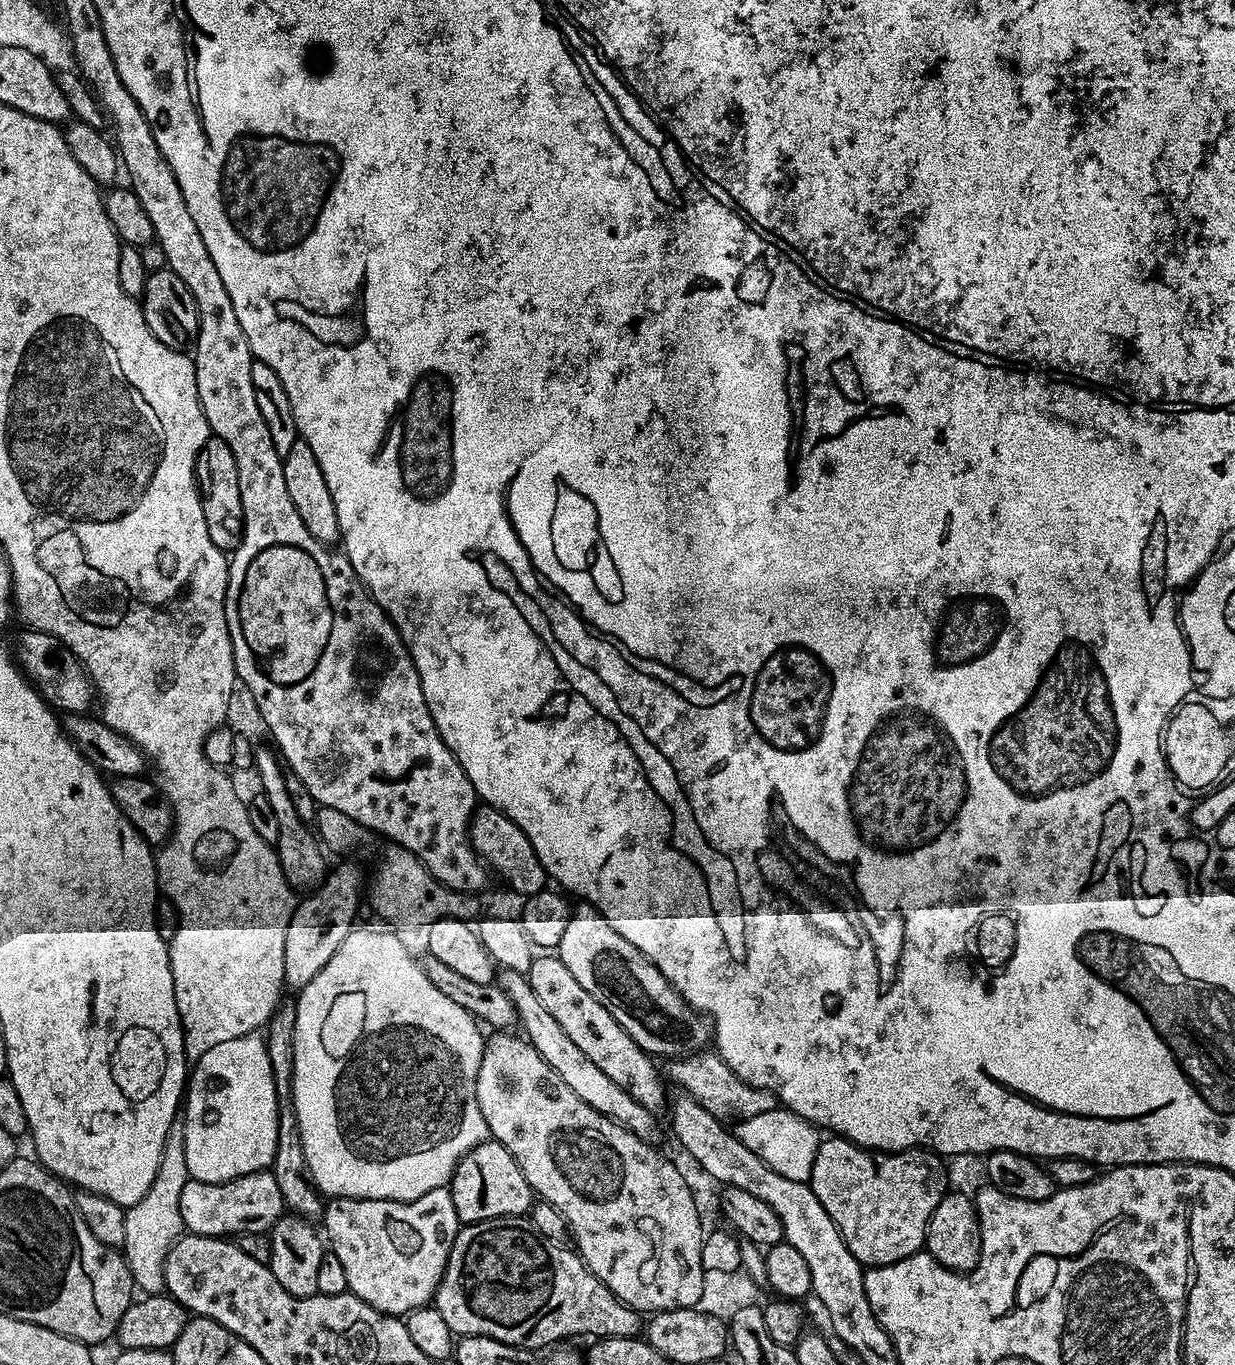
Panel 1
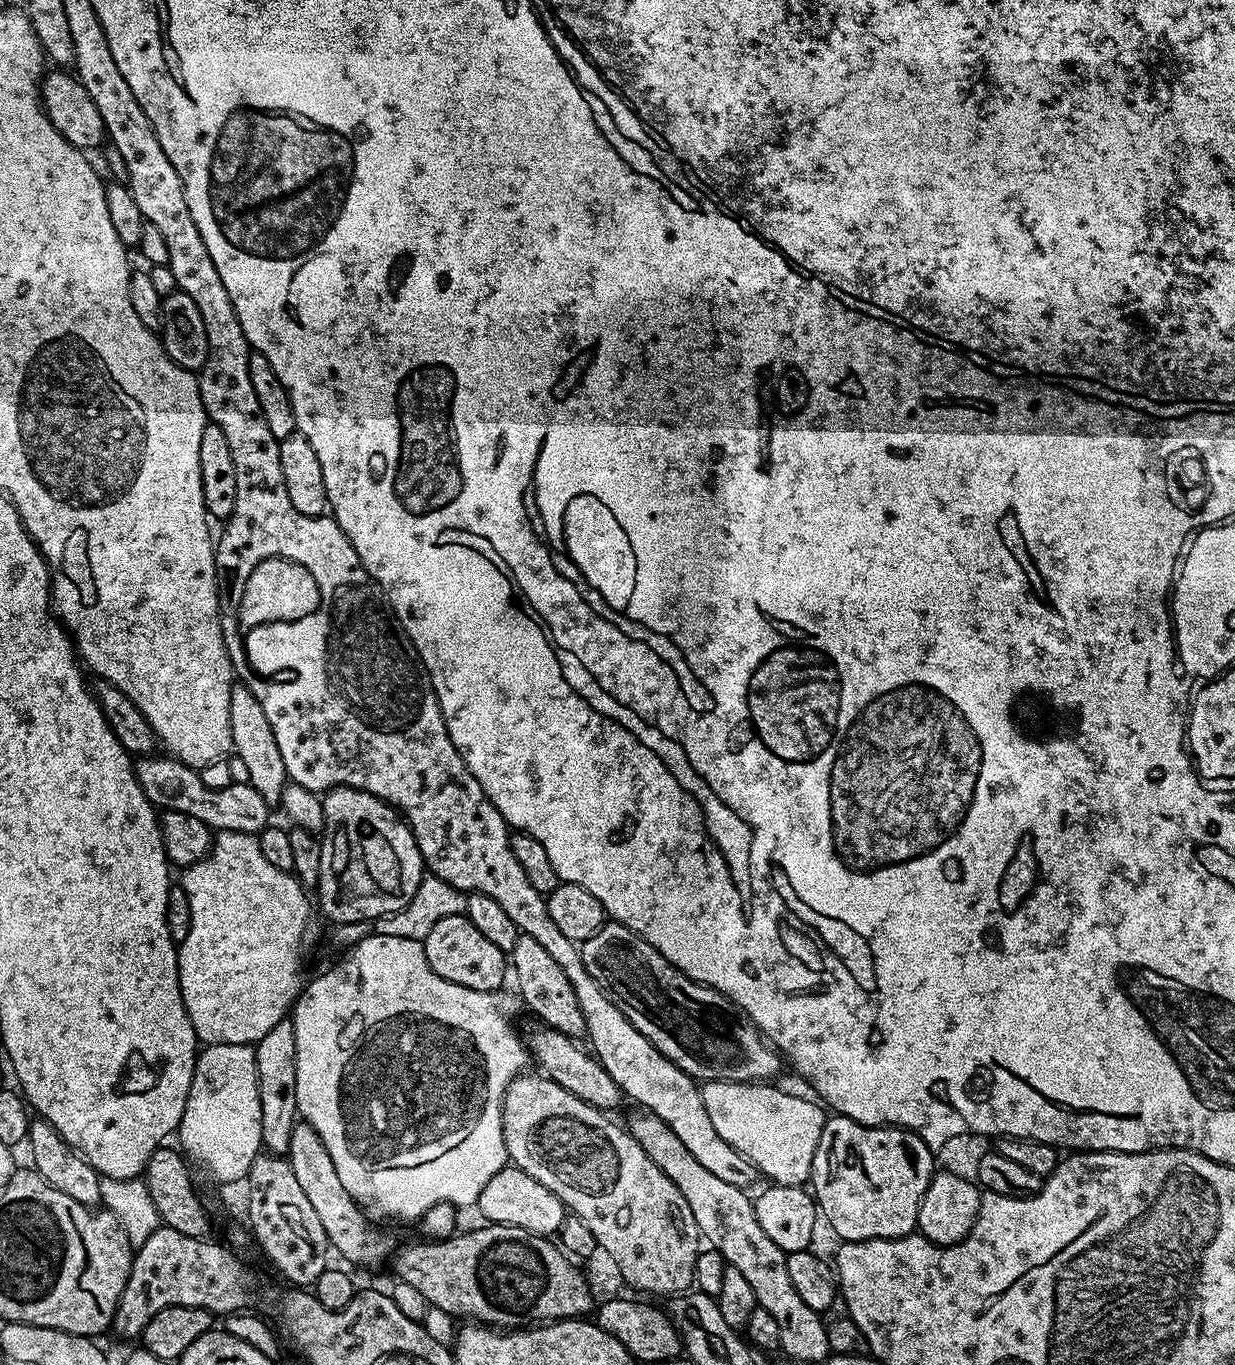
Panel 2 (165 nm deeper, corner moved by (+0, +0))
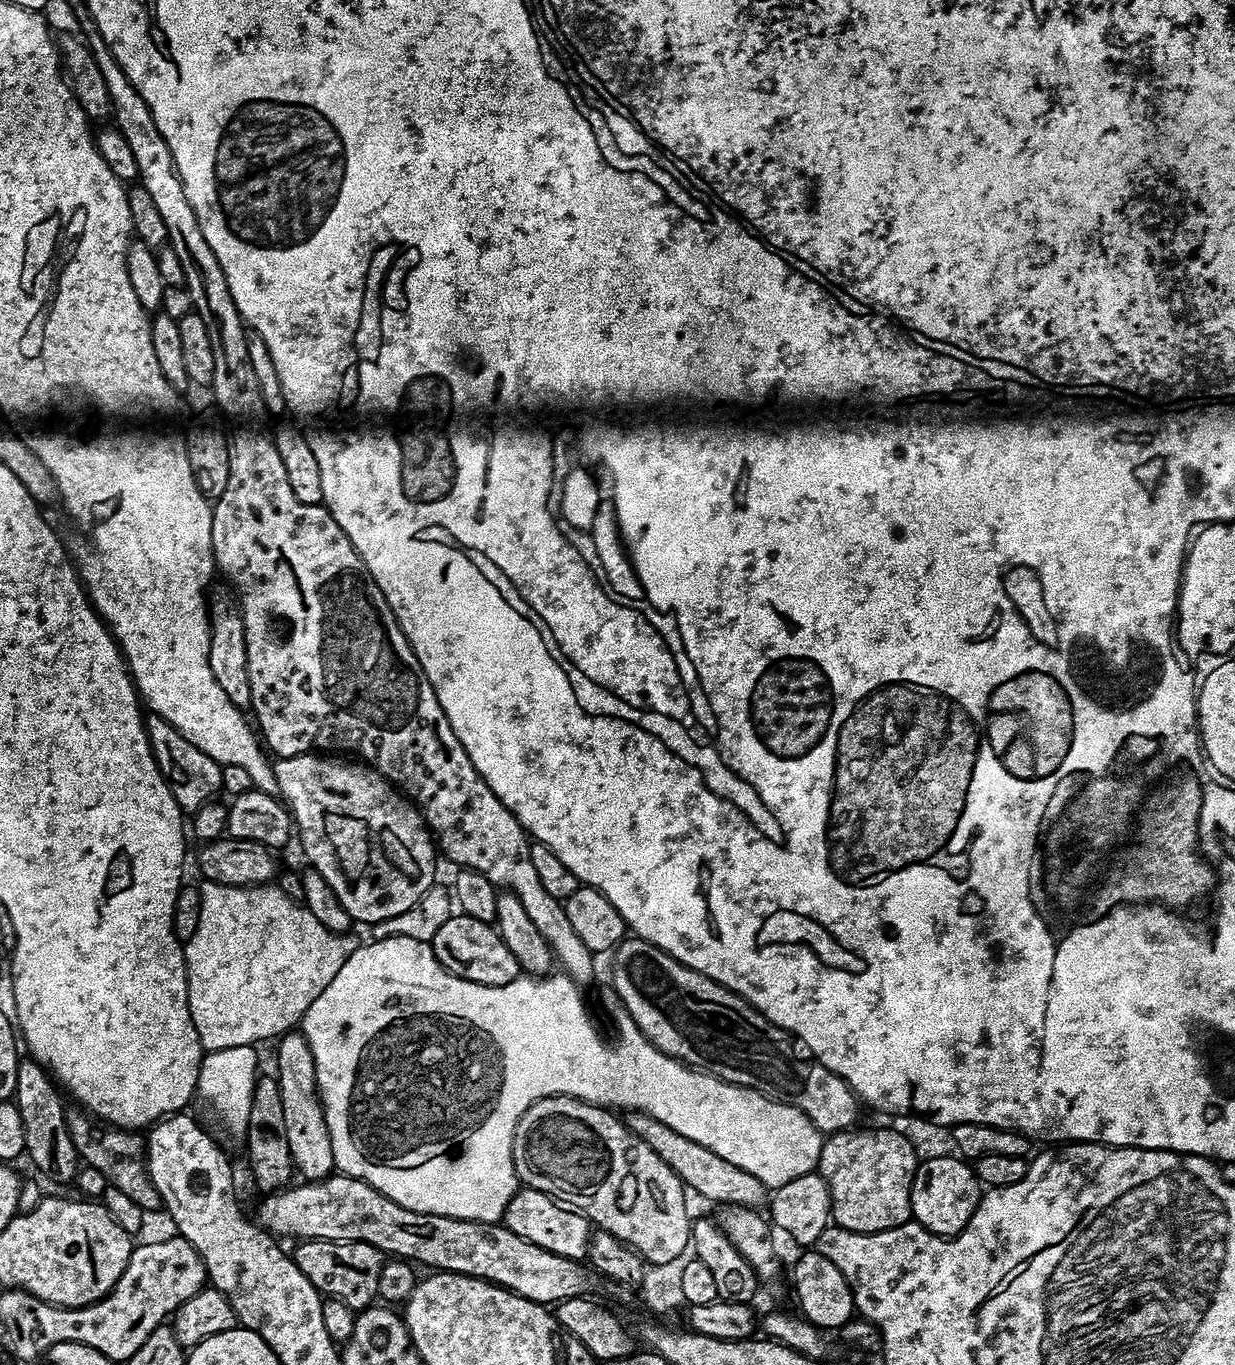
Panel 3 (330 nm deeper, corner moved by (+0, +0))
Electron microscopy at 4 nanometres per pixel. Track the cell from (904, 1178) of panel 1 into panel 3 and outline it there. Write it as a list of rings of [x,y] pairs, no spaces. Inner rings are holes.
[[[891,1126],[859,1128],[831,1133],[820,1146],[818,1171],[830,1192],[835,1227],[851,1232],[881,1232],[909,1223],[910,1194],[918,1163],[910,1142]]]

